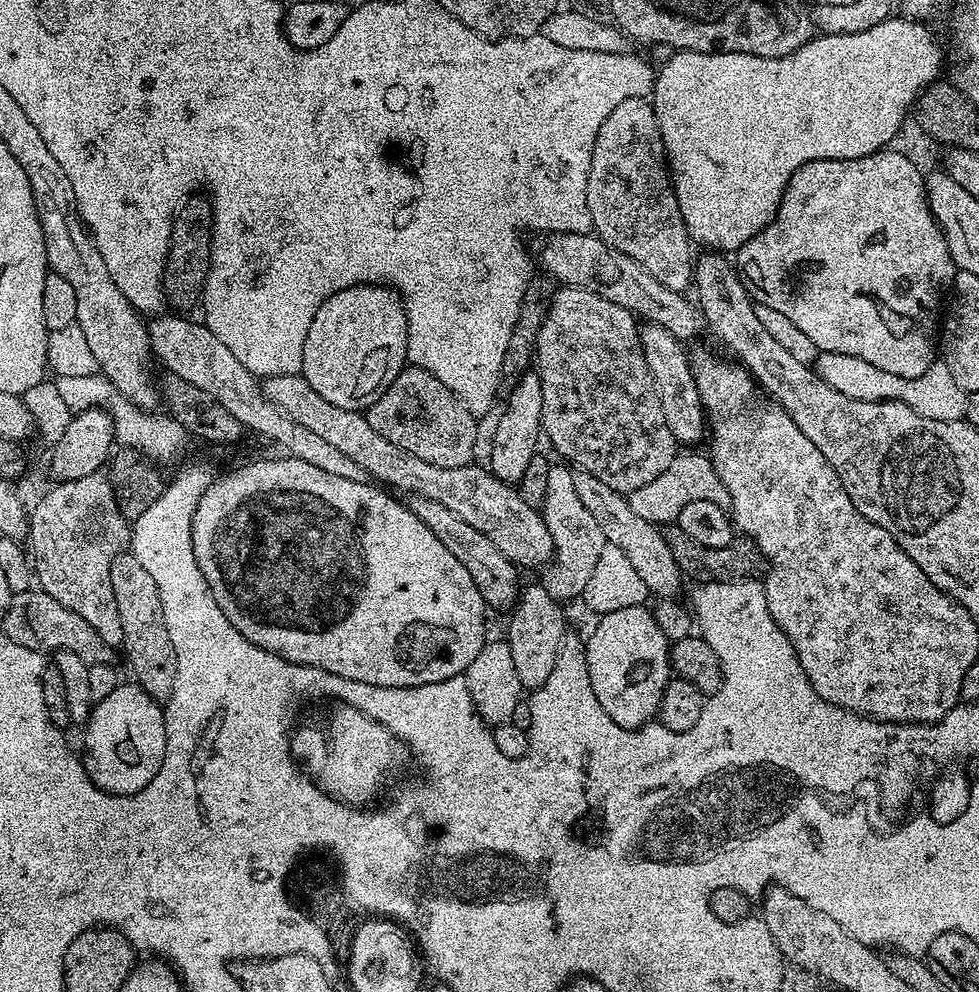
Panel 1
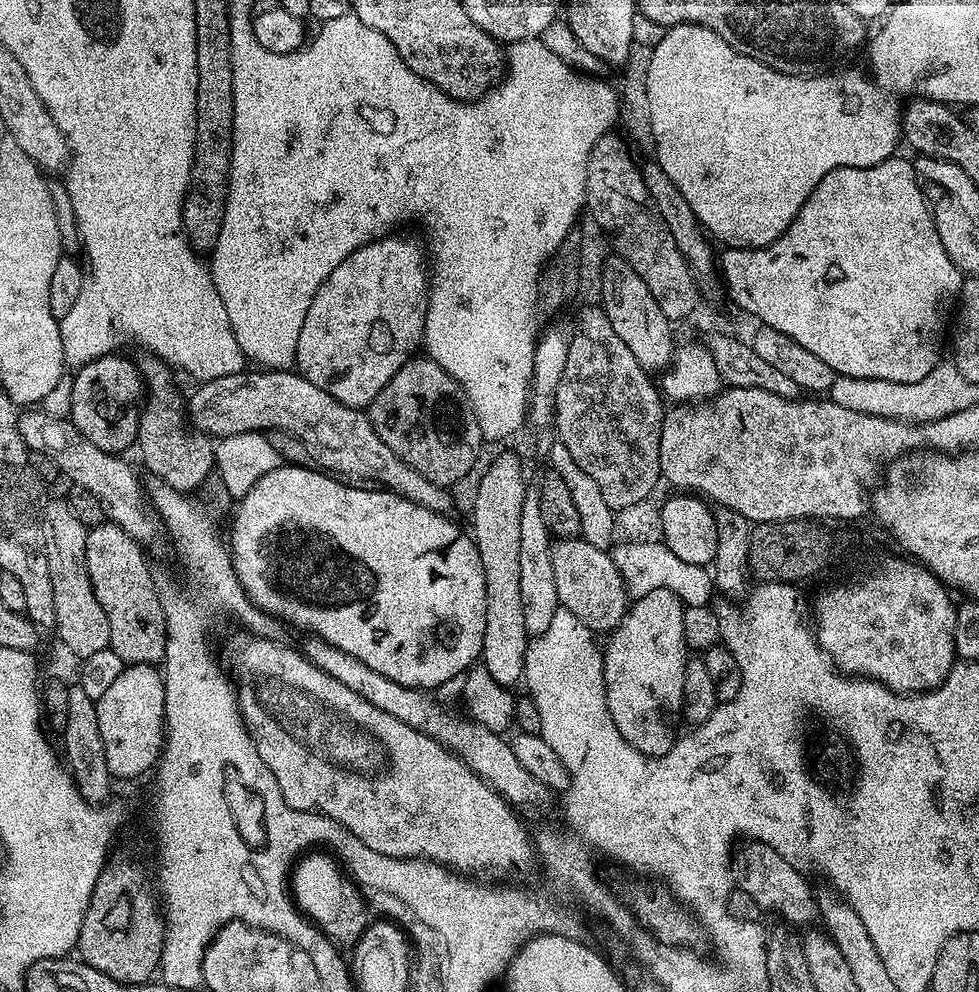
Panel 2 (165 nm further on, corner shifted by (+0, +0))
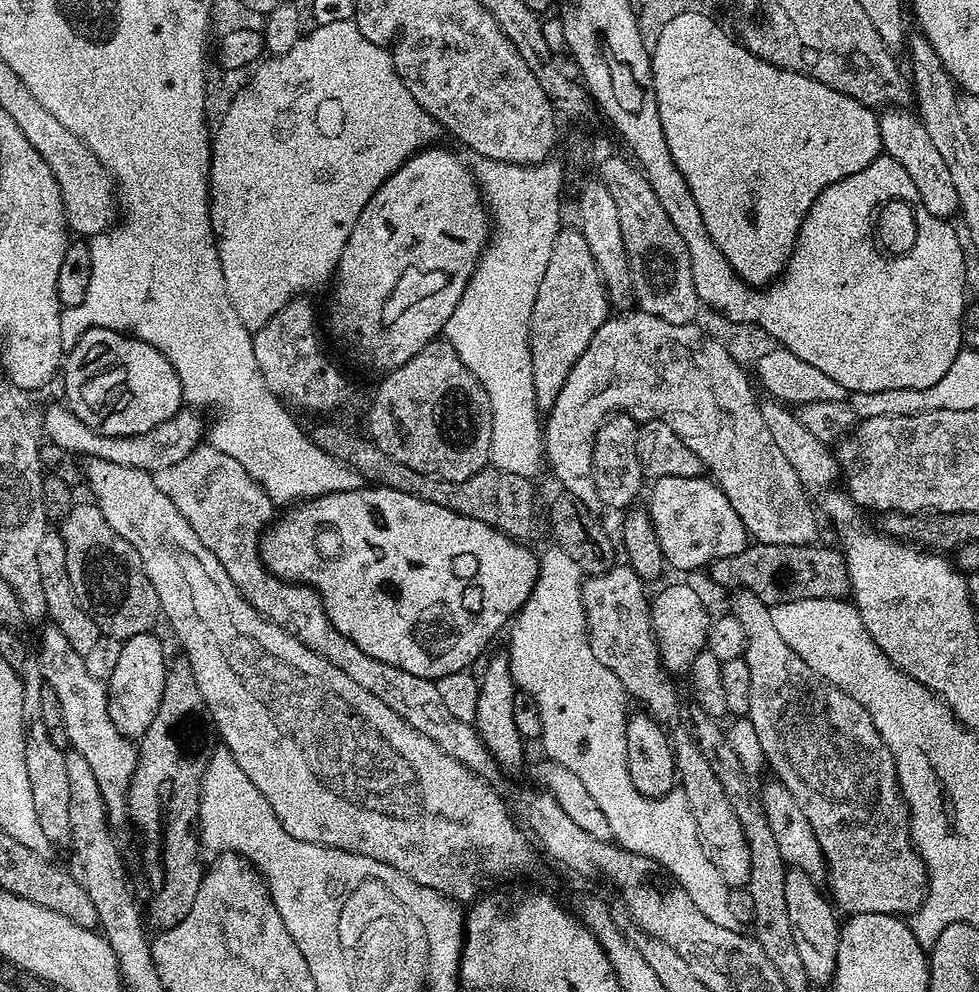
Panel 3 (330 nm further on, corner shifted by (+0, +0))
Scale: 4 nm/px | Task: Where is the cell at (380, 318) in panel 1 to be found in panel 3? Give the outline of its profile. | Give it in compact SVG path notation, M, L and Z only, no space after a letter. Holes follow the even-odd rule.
M429 146L417 152L399 170L390 174L390 178L382 182L382 186L378 186L370 202L366 202L362 214L358 214L358 222L354 222L354 230L350 230L350 238L346 238L346 250L342 250L342 258L334 273L336 289L332 292L332 332L366 367L373 368L374 371L380 372L379 374L398 370L398 366L410 362L410 358L414 358L414 354L418 354L422 346L426 346L443 333L450 314L454 314L454 306L458 306L458 298L462 298L474 274L480 255L488 247L490 217L484 197L480 195L480 185L476 182L473 169L469 165L467 168L450 149L436 147Z

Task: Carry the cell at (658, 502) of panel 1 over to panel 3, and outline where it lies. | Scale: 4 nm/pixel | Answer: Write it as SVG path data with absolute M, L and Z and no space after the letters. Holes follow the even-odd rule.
M737 591L732 600L731 615L742 622L742 630L746 630L746 650L743 658L746 666L750 666L750 710L746 719L754 726L754 734L758 734L758 742L764 751L767 767L773 768L775 779L780 780L794 794L794 802L806 814L806 822L810 822L810 830L814 830L814 838L818 838L818 846L822 846L822 854L826 865L826 884L832 887L831 899L835 907L844 914L915 914L920 911L928 893L928 871L922 862L916 845L912 842L912 818L908 814L908 804L904 800L904 793L900 791L900 783L896 777L896 763L890 750L882 742L870 714L850 694L846 694L838 686L826 682L790 646L778 635L778 630L772 621L772 608L763 604L752 592Z

